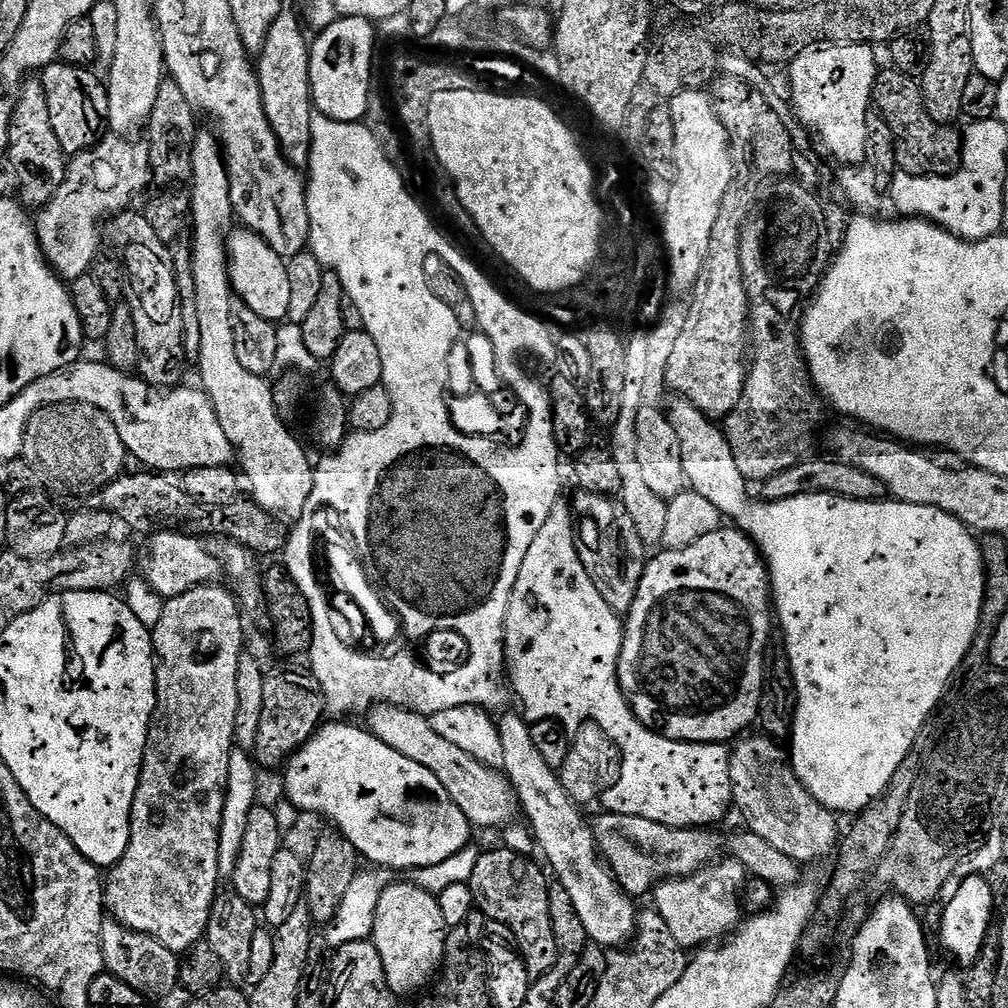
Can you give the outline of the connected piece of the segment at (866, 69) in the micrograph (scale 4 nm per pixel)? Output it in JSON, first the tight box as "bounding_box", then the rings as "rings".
{"bounding_box":[790,44,877,166],"rings":[[[829,44],[811,48],[798,58],[794,58],[790,67],[792,110],[796,119],[804,128],[820,135],[820,144],[837,160],[840,166],[859,166],[866,158],[866,116],[873,107],[872,91],[876,85],[877,49],[871,44]]]}

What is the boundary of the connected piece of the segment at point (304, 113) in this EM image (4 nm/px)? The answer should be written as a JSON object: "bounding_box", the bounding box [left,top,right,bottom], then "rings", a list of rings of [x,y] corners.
{"bounding_box":[255,10,314,169],"rings":[[[285,10],[274,18],[274,26],[270,26],[270,34],[266,34],[266,42],[255,61],[256,77],[262,94],[262,106],[266,110],[266,118],[274,130],[280,143],[282,154],[295,168],[307,169],[312,135],[310,122],[314,115],[312,87],[310,86],[310,36],[305,25],[291,10]]]}

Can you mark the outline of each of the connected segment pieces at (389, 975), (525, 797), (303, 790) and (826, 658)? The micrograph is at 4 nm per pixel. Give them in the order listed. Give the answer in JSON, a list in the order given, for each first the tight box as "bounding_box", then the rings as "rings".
[{"bounding_box":[370,882,448,998],"rings":[[[392,882],[385,888],[382,898],[378,898],[370,939],[382,958],[386,982],[397,998],[415,997],[433,983],[444,962],[448,930],[442,922],[442,906],[438,906],[433,893],[411,882]]]},{"bounding_box":[498,711,638,950],"rings":[[[505,711],[504,717],[498,720],[498,731],[503,749],[502,771],[508,777],[516,790],[516,796],[520,800],[523,819],[528,828],[531,829],[532,836],[539,851],[544,851],[544,856],[548,859],[547,867],[552,867],[551,875],[564,887],[566,894],[570,894],[570,902],[574,902],[574,910],[578,910],[578,918],[582,918],[582,926],[586,926],[586,934],[589,941],[600,945],[605,950],[616,950],[627,945],[631,941],[636,931],[636,917],[638,908],[635,908],[633,897],[622,890],[612,872],[609,870],[596,846],[596,839],[592,833],[589,821],[584,821],[581,805],[575,804],[566,794],[562,786],[557,769],[546,766],[546,761],[542,759],[542,754],[534,746],[534,741],[530,739],[530,724],[525,720],[519,711]]]},{"bounding_box":[283,722,474,870],"rings":[[[348,722],[325,723],[290,757],[283,769],[286,800],[298,808],[301,813],[317,812],[335,831],[340,832],[356,848],[361,857],[369,860],[369,865],[384,870],[408,868],[415,870],[446,862],[469,847],[468,840],[474,833],[473,825],[468,823],[466,814],[458,810],[454,798],[446,794],[446,786],[418,762],[402,758],[398,750],[390,750],[386,742],[363,727],[355,728]]]},{"bounding_box":[666,398,984,814],"rings":[[[676,398],[676,401],[666,408],[666,415],[682,446],[682,470],[687,487],[702,494],[709,509],[715,510],[721,517],[729,516],[732,519],[729,521],[755,542],[760,555],[764,557],[764,563],[768,566],[774,616],[778,621],[779,631],[780,628],[784,631],[782,647],[790,658],[790,670],[796,687],[796,713],[792,719],[790,737],[790,755],[794,770],[802,786],[806,786],[806,790],[814,794],[814,798],[818,798],[822,806],[837,814],[859,814],[884,793],[890,778],[894,778],[894,770],[902,766],[902,758],[906,758],[906,754],[920,737],[922,726],[933,719],[932,711],[935,710],[936,703],[943,698],[952,675],[959,670],[963,660],[969,659],[968,651],[974,642],[976,631],[980,628],[980,615],[984,605],[984,563],[977,537],[971,528],[958,522],[958,518],[934,506],[902,504],[899,500],[891,498],[847,500],[834,494],[798,494],[798,498],[786,498],[782,502],[770,502],[754,496],[752,500],[751,494],[747,492],[747,488],[750,488],[749,481],[744,479],[742,470],[738,470],[728,440],[717,421],[683,398]]]}]

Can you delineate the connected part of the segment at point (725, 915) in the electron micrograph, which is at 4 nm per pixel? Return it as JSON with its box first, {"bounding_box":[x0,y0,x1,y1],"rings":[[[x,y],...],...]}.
{"bounding_box":[654,858,746,950],"rings":[[[731,858],[722,860],[701,868],[693,876],[683,876],[681,880],[665,880],[655,885],[654,910],[662,914],[666,926],[670,926],[670,934],[674,934],[678,946],[685,950],[699,950],[713,942],[723,941],[741,923],[741,892],[746,873],[742,862]]]}

